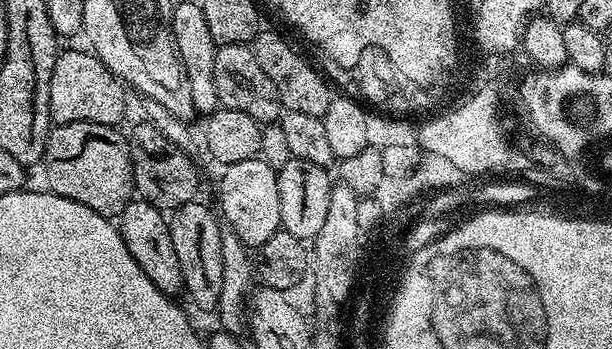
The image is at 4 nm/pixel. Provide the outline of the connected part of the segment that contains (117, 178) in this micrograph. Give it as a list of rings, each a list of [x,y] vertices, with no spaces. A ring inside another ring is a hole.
[[[97,123],[55,125],[47,134],[41,169],[47,172],[46,188],[73,199],[108,219],[118,218],[133,200],[135,176],[131,173],[131,146],[118,128]]]

